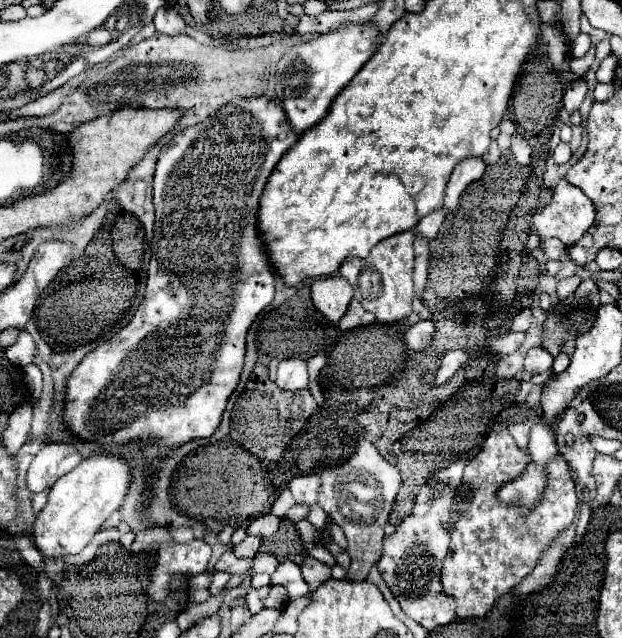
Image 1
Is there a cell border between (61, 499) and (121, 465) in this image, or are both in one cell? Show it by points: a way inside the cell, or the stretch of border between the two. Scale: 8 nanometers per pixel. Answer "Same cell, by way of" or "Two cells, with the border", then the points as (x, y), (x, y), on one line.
Same cell, by way of (92, 488)

